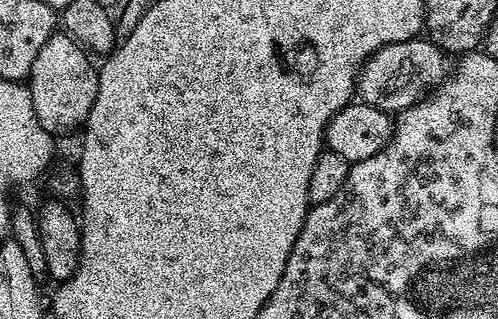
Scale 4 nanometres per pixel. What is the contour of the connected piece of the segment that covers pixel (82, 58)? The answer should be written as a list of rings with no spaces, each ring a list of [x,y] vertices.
[[[56,32],[40,48],[28,77],[28,87],[33,98],[39,124],[47,133],[68,130],[85,121],[98,93],[98,72],[92,68],[89,55],[82,46],[63,33]]]

